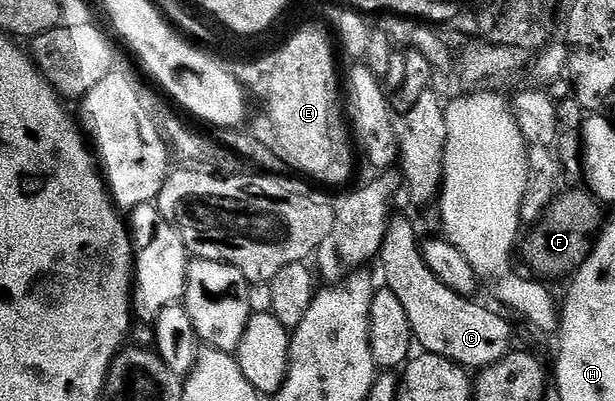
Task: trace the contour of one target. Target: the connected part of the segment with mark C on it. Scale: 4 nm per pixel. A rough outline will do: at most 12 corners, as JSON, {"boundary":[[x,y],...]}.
{"boundary":[[409,219],[377,266],[420,351],[464,368],[512,353],[497,311],[429,272]]}

